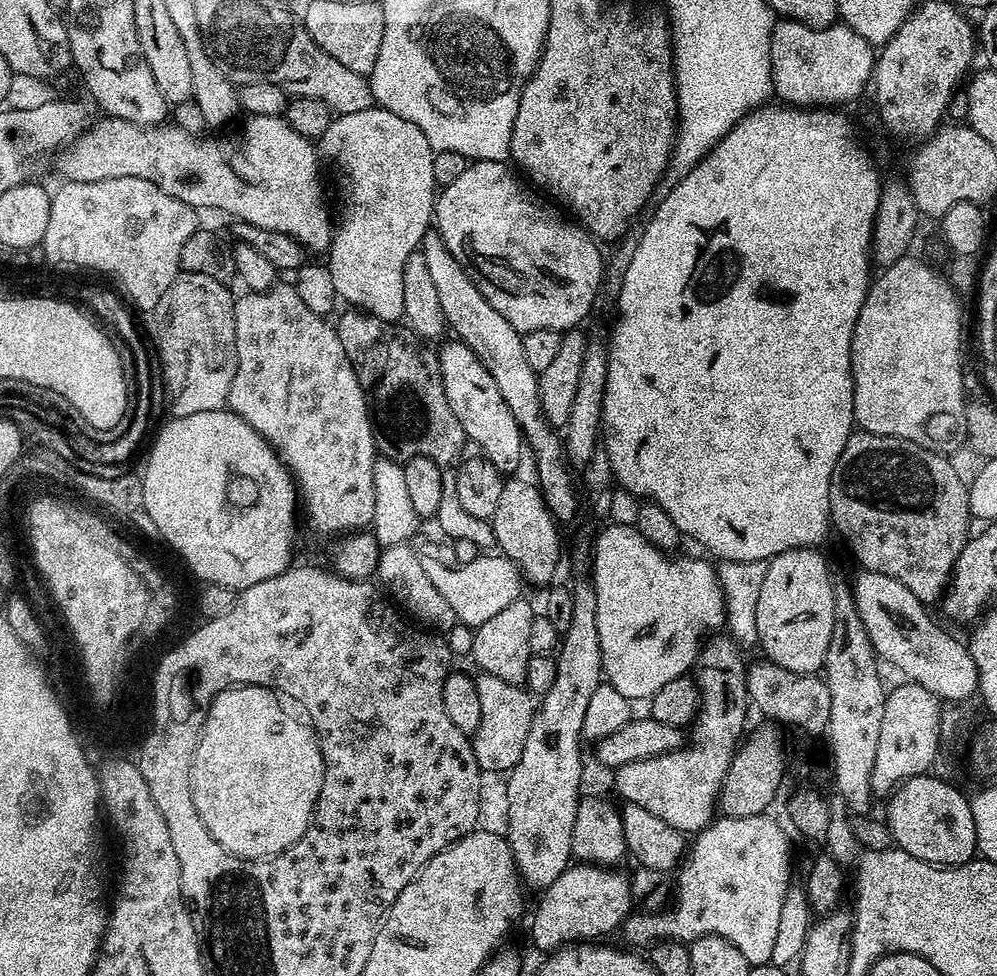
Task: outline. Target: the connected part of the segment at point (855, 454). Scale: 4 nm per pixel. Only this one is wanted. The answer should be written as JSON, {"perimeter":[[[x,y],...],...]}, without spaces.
{"perimeter":[[[853,431],[830,478],[830,520],[848,548],[860,559],[860,568],[886,574],[915,594],[925,606],[943,597],[958,554],[970,539],[968,484],[956,473],[947,455],[931,452],[902,438]]]}

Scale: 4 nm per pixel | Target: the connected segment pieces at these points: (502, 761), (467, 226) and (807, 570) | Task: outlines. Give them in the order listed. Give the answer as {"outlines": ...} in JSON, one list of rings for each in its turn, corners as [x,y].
{"outlines":[[[[480,674],[475,677],[475,682],[478,686],[478,703],[482,706],[482,722],[478,722],[478,730],[470,737],[474,758],[481,773],[507,774],[512,771],[518,758],[522,758],[522,746],[526,746],[526,734],[530,734],[533,697],[521,685],[502,682],[502,678]]],[[[477,160],[469,163],[468,169],[457,180],[450,182],[450,186],[446,186],[439,193],[434,209],[435,227],[446,242],[450,254],[454,254],[454,258],[458,258],[458,262],[467,268],[468,277],[478,286],[478,290],[486,298],[486,302],[490,302],[490,306],[494,306],[494,310],[498,310],[498,314],[502,314],[502,318],[506,318],[517,326],[550,326],[558,333],[575,329],[587,318],[588,311],[596,304],[596,295],[601,295],[602,292],[606,260],[604,256],[603,258],[600,257],[601,245],[579,223],[573,222],[571,219],[568,219],[569,221],[563,220],[554,209],[547,208],[540,200],[535,200],[516,181],[517,173],[511,167],[508,169],[508,166],[507,163],[499,160]]],[[[815,547],[810,548],[791,548],[782,554],[773,556],[771,560],[767,561],[768,569],[766,576],[763,579],[762,590],[759,591],[759,599],[757,606],[757,638],[759,640],[759,647],[764,647],[763,654],[769,661],[776,663],[780,667],[785,667],[786,670],[798,673],[819,673],[824,667],[824,659],[826,658],[826,650],[830,650],[830,630],[834,630],[834,594],[836,593],[834,587],[834,579],[828,573],[828,560]]]]}

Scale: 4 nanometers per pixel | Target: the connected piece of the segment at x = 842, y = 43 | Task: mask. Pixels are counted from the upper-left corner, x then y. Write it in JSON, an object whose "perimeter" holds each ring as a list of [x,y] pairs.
{"perimeter":[[[787,18],[781,19],[779,21],[779,23],[777,23],[775,25],[775,27],[773,27],[772,29],[772,41],[770,42],[770,62],[772,63],[772,91],[773,93],[775,93],[775,95],[778,97],[779,95],[781,96],[783,101],[783,103],[785,105],[794,107],[794,108],[802,108],[802,109],[806,109],[806,108],[827,108],[829,110],[835,109],[837,106],[844,106],[844,105],[840,105],[840,104],[848,104],[851,102],[851,100],[856,100],[859,98],[860,95],[863,94],[864,92],[864,87],[867,86],[869,87],[870,84],[870,77],[873,75],[874,72],[874,48],[873,45],[868,44],[866,42],[866,38],[862,38],[862,34],[858,34],[853,28],[847,27],[845,26],[843,23],[837,22],[835,24],[832,25],[831,28],[811,28],[810,26],[806,26],[805,24],[803,24],[802,22],[798,22],[797,20],[790,20]]]}

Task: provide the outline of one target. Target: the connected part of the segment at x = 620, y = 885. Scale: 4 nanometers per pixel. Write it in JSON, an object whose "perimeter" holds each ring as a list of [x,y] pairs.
{"perimeter":[[[576,862],[567,867],[560,877],[555,878],[548,888],[539,893],[540,905],[532,916],[532,940],[544,951],[544,954],[551,954],[577,938],[604,938],[607,932],[612,932],[615,928],[617,931],[623,925],[633,911],[634,901],[629,877],[616,871],[620,870],[612,866]]]}

